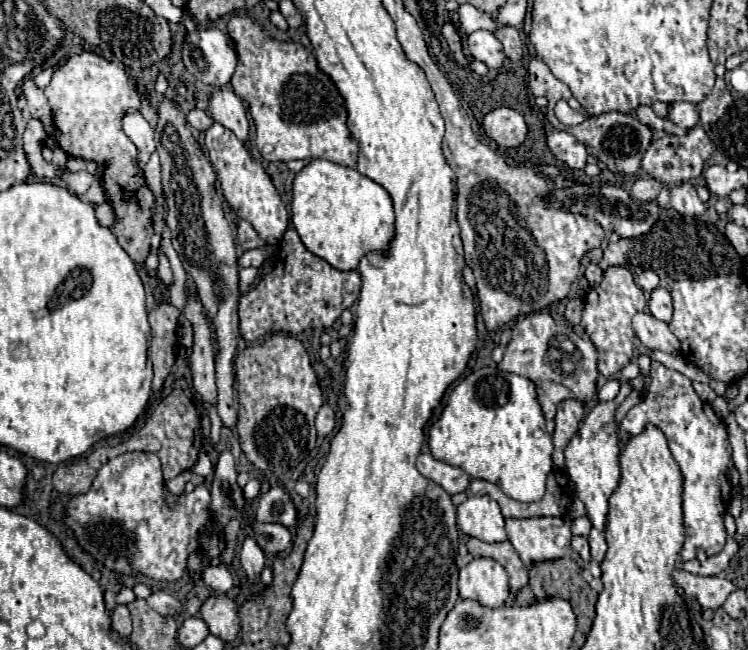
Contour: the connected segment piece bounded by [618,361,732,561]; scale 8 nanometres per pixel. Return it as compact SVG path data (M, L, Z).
M652 361L650 367L652 383L644 395L644 403L632 407L618 427L618 437L622 443L630 435L638 435L646 423L660 427L668 439L668 447L680 471L684 475L684 529L686 539L680 551L680 561L706 559L722 551L726 543L724 513L728 501L732 499L732 485L726 477L728 461L732 457L732 447L728 441L728 431L722 419L704 403L688 377L678 371L666 369L662 363Z

